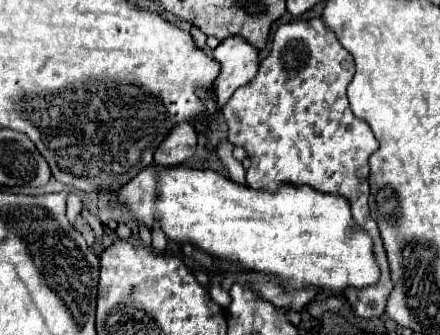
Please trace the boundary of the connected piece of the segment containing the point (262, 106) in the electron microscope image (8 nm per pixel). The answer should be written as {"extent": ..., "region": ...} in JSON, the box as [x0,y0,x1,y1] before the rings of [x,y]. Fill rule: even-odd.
{"extent":[222,17,392,317],"region":[[[314,17],[314,19],[298,19],[298,21],[290,21],[290,23],[284,23],[280,25],[276,31],[274,31],[274,39],[272,39],[272,49],[270,49],[270,55],[260,63],[260,71],[258,75],[248,83],[248,85],[242,85],[234,91],[234,95],[228,99],[228,103],[222,107],[222,117],[226,121],[226,127],[228,127],[228,141],[234,145],[234,147],[242,147],[250,159],[250,169],[246,173],[246,183],[252,185],[252,187],[264,187],[268,185],[268,189],[276,189],[278,183],[294,183],[294,185],[310,185],[314,187],[316,191],[322,191],[322,193],[336,193],[336,195],[344,195],[348,197],[350,201],[350,207],[352,207],[352,215],[354,215],[354,221],[364,227],[364,231],[368,231],[374,241],[376,241],[376,255],[378,255],[378,263],[380,263],[380,271],[382,271],[382,277],[380,277],[380,283],[376,283],[376,287],[364,287],[364,291],[346,291],[346,297],[348,297],[348,303],[352,305],[354,313],[358,317],[380,317],[384,311],[386,311],[386,301],[388,301],[388,295],[392,291],[392,281],[390,281],[390,271],[388,271],[388,259],[386,259],[386,253],[384,253],[384,245],[380,241],[380,235],[378,235],[378,227],[376,223],[372,221],[370,217],[370,211],[368,211],[368,155],[372,155],[372,151],[376,151],[378,143],[372,135],[372,129],[356,119],[350,111],[350,105],[348,105],[348,99],[346,99],[346,87],[348,83],[352,81],[354,77],[354,63],[352,63],[352,57],[344,51],[344,47],[340,47],[336,43],[336,37],[324,27],[322,19],[320,17]]]}

